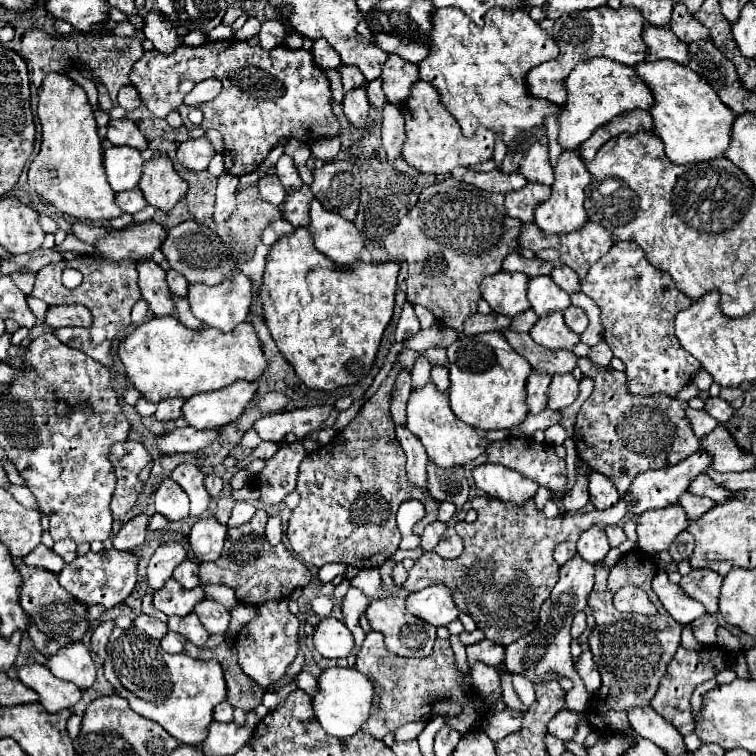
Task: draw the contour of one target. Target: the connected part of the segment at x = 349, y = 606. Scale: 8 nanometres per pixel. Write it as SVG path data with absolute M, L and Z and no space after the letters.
M350 588L342 602L343 621L353 634L355 643L353 652L347 657L348 668L354 668L357 654L355 651L359 651L366 636L359 625L359 618L364 614L369 602L371 599L356 588Z

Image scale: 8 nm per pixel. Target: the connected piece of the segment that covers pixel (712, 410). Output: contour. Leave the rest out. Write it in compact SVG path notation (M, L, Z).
M707 398L705 400L705 410L721 424L725 424L733 416L733 408L723 400L723 398Z

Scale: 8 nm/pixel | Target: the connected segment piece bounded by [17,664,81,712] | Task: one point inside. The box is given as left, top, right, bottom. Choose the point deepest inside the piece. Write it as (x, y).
(54, 694)

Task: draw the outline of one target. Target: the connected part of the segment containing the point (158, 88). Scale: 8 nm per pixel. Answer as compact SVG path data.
M257 36L251 40L207 40L195 48L179 46L175 54L159 54L157 50L151 50L135 62L129 78L155 118L165 118L175 110L181 114L185 126L189 126L187 106L183 102L185 94L207 78L221 80L223 88L219 96L197 108L205 116L201 128L215 128L223 134L225 170L233 176L255 172L271 148L283 138L313 142L317 138L333 138L339 134L339 122L331 110L329 80L323 76L323 70L315 66L311 52L291 50L287 46L263 50Z

